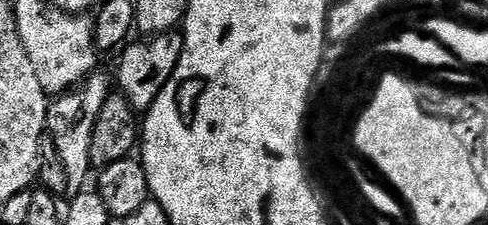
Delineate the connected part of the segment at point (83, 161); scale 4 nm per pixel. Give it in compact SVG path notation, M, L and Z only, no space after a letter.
M92 73L77 87L63 95L52 98L47 105L47 129L49 143L55 146L54 158L65 165L67 178L67 195L79 194L88 186L87 178L93 175L89 149L93 146L93 125L97 125L97 117L101 113L101 105L105 105L107 96L112 94L113 79L107 75Z

